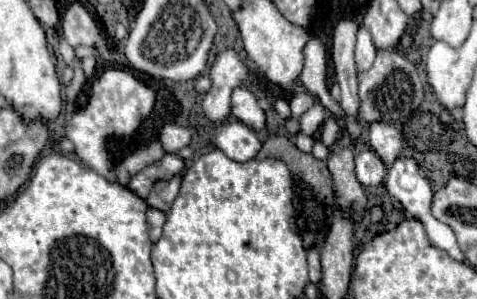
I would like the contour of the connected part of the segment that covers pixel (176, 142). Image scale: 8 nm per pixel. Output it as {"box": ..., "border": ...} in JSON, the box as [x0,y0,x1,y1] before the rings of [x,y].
{"box":[159,124,191,152],"border":[[[165,124],[159,132],[159,140],[165,152],[177,152],[191,142],[191,128],[189,126],[179,126],[179,124]]]}

